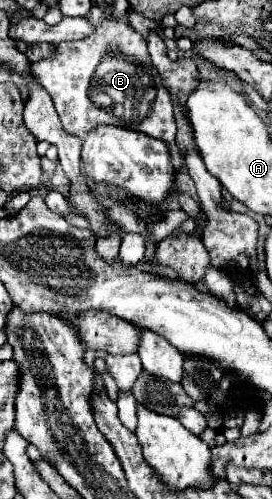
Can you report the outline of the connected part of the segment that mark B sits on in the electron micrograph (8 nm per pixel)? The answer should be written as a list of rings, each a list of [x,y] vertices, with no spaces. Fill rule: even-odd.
[[[108,19],[96,33],[82,41],[64,41],[56,45],[54,59],[32,63],[42,87],[50,93],[64,129],[84,141],[96,125],[116,125],[146,133],[170,143],[174,167],[180,171],[182,157],[176,147],[176,123],[170,93],[164,89],[158,71],[154,69],[146,41],[130,25],[120,19]]]

